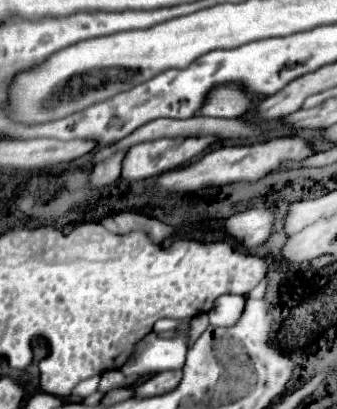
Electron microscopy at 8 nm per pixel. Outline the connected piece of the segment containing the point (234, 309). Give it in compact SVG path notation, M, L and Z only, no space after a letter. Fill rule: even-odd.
M237 294L219 296L213 308L207 312L210 324L219 327L233 326L241 316L241 306L245 306L245 296Z

